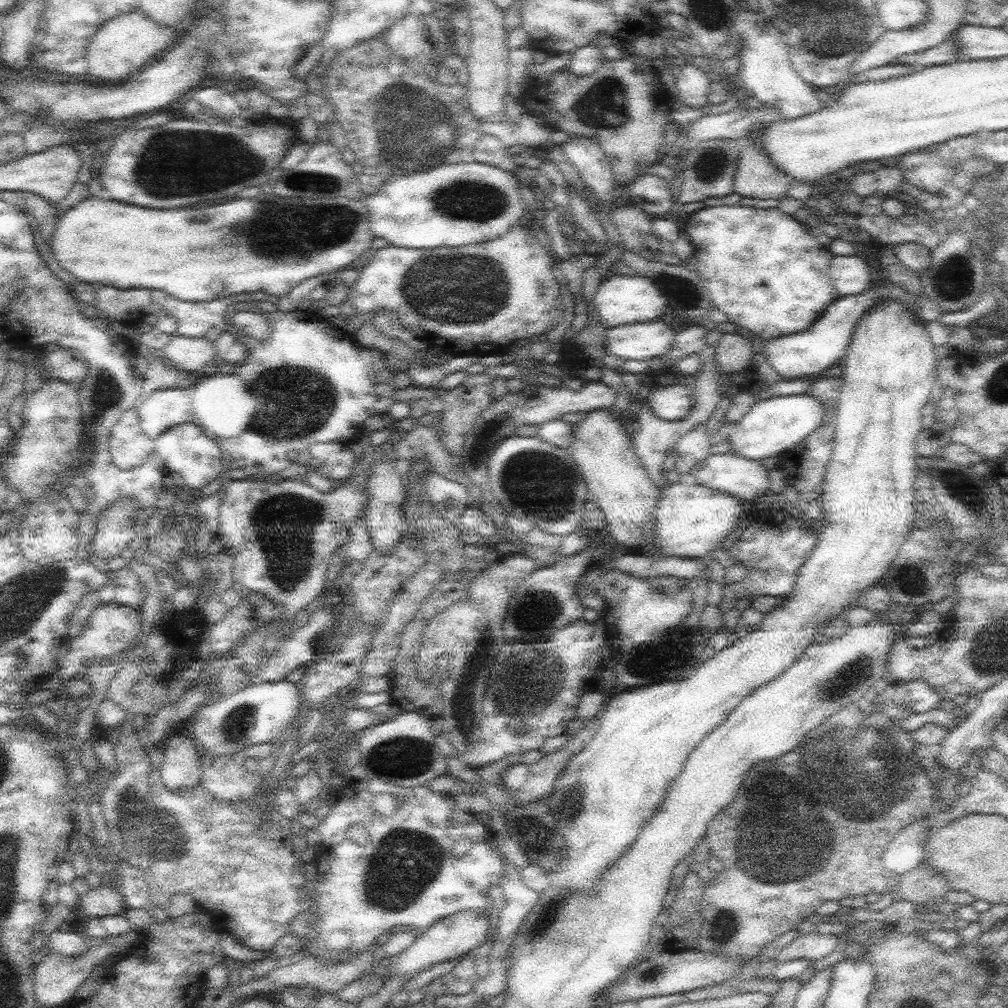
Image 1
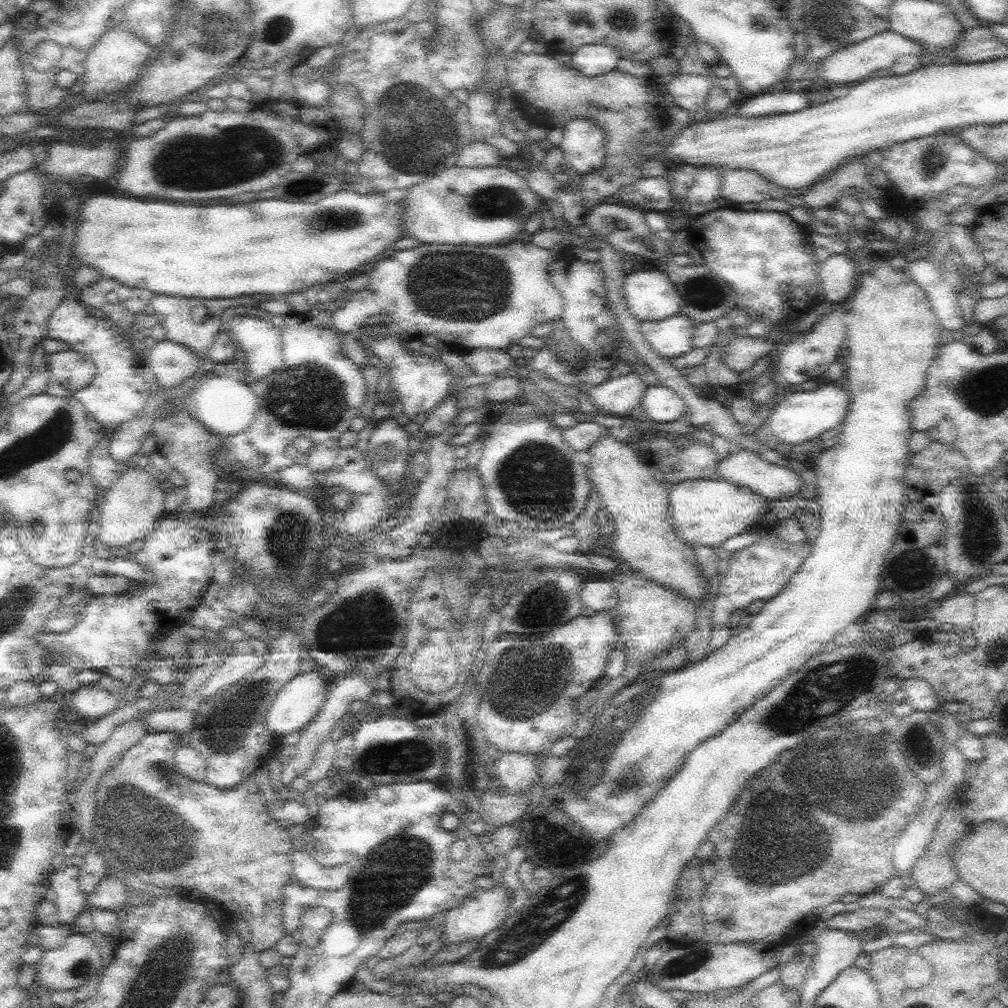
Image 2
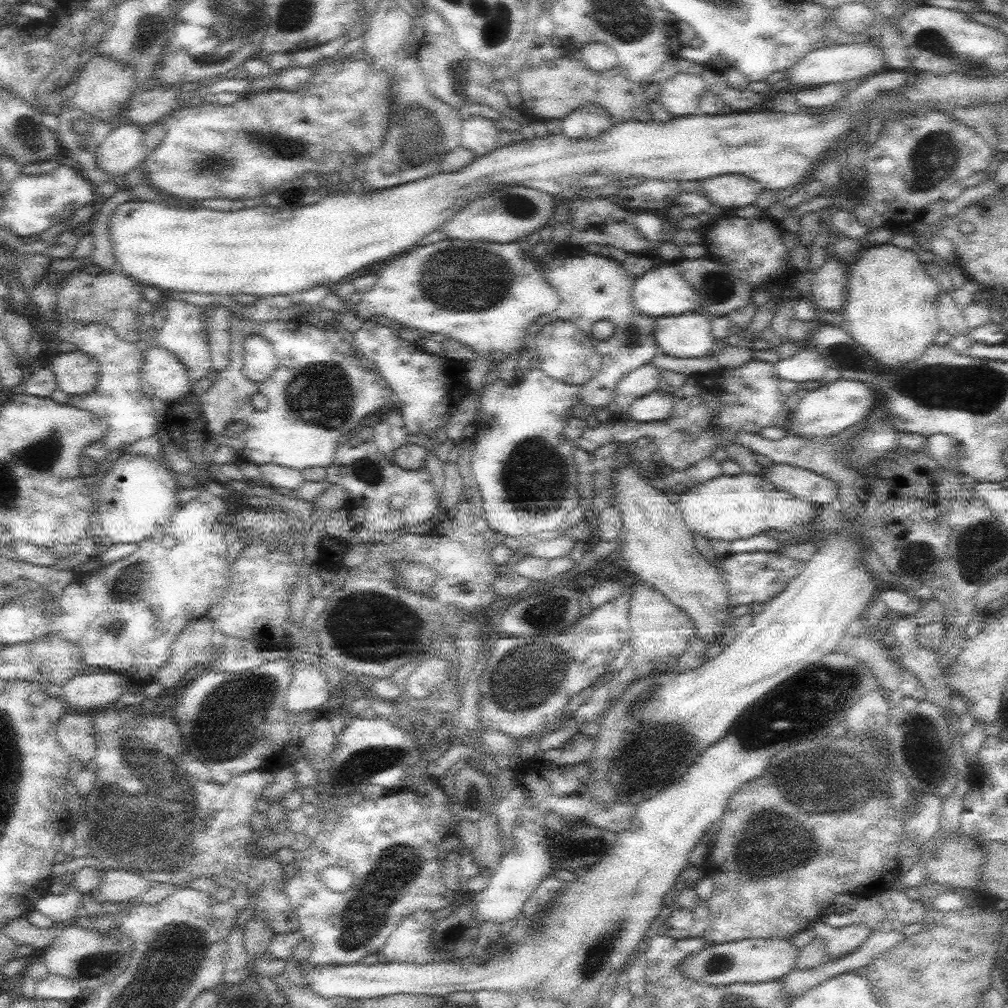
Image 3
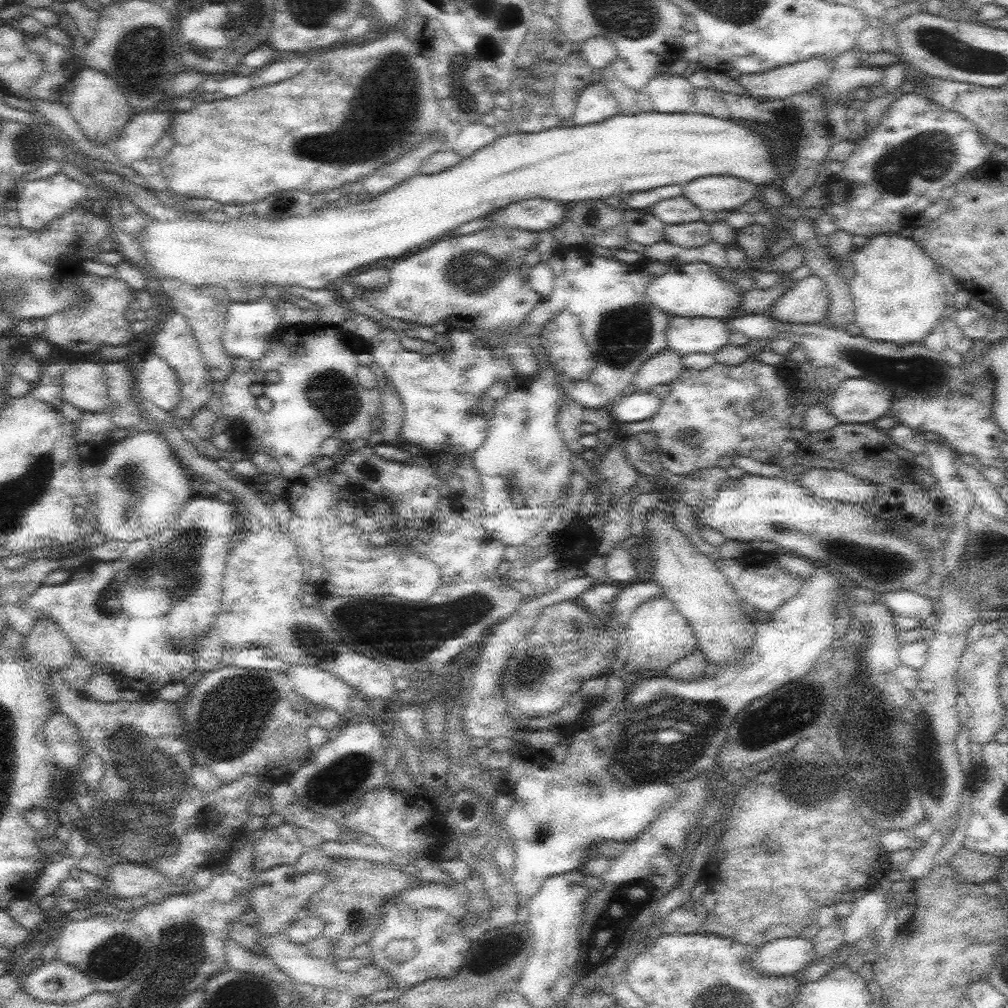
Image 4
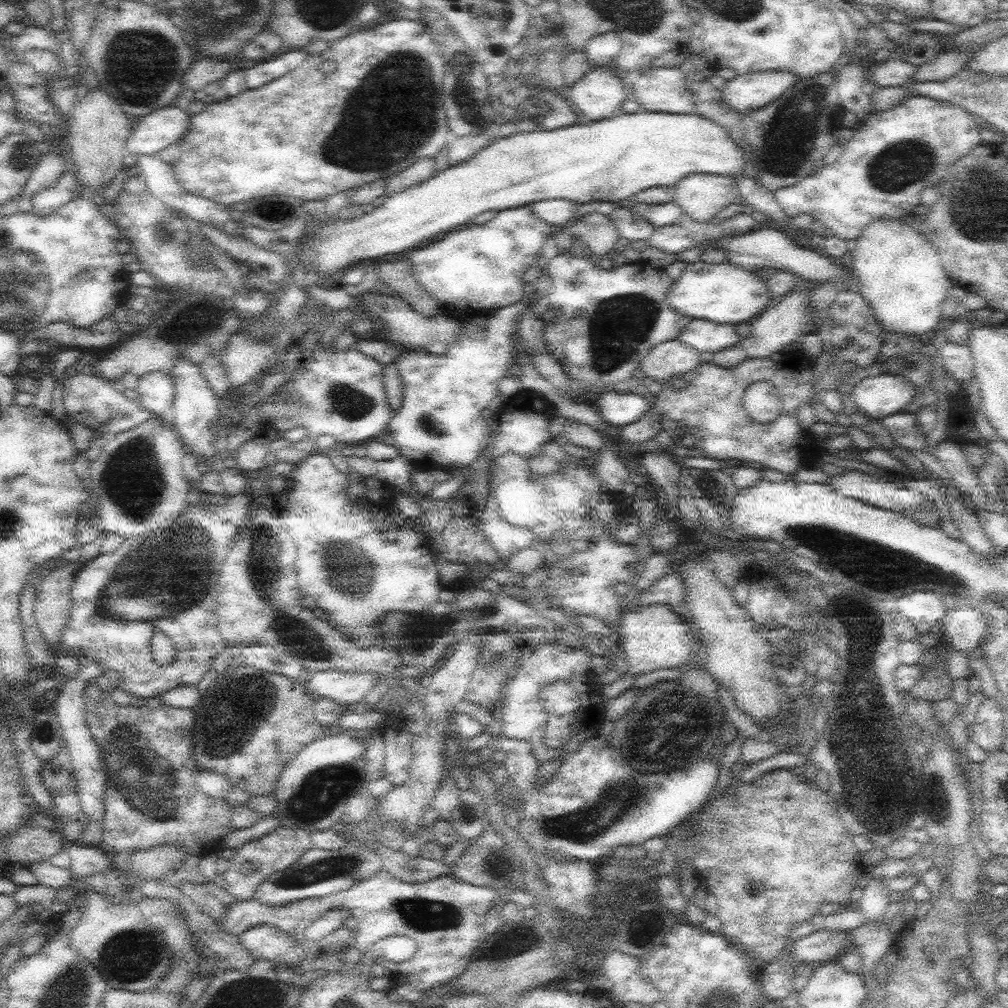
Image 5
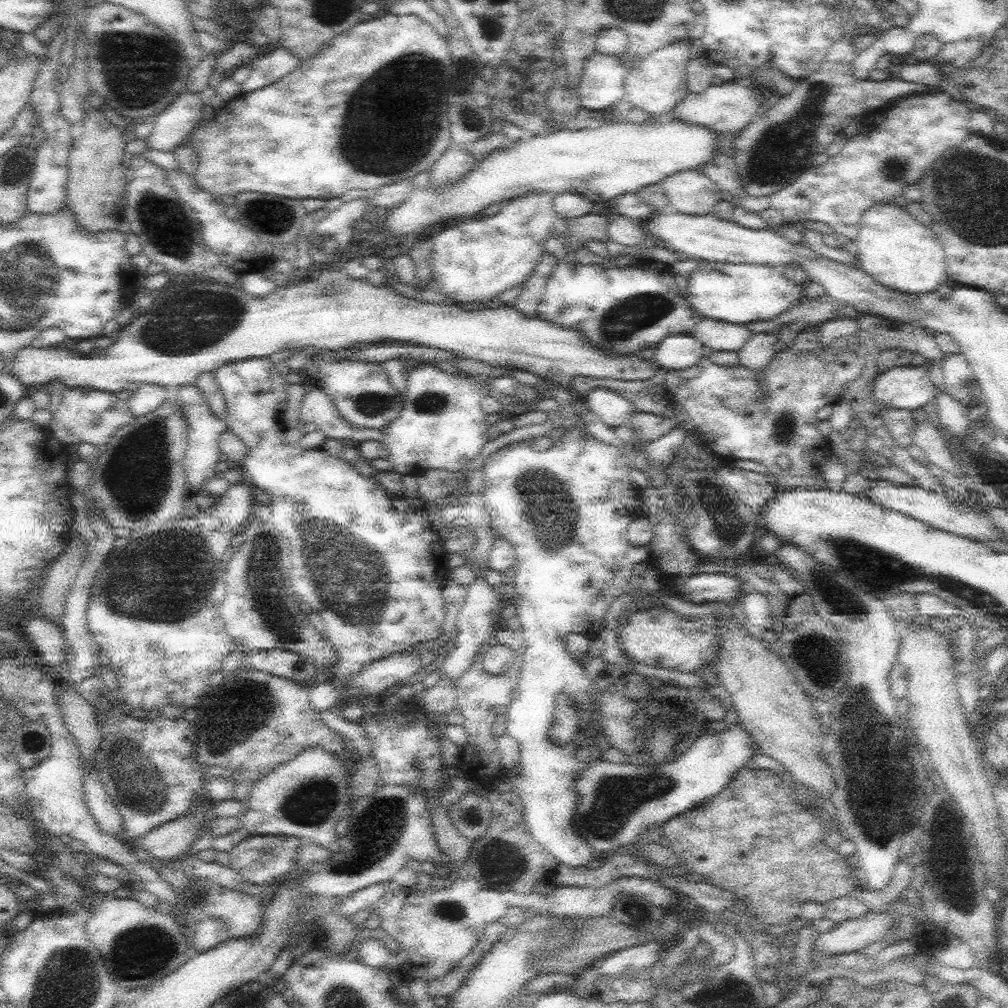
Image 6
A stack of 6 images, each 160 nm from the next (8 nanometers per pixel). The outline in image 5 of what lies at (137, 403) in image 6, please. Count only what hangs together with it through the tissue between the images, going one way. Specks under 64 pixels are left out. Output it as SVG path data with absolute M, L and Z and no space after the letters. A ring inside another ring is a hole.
M159 370L139 379L136 387L141 406L158 416L169 416L175 397L175 382L171 374Z

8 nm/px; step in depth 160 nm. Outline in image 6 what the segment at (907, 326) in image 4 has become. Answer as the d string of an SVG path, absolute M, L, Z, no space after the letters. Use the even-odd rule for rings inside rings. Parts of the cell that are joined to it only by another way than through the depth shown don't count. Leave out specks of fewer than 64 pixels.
M896 203L874 204L864 212L859 233L854 242L858 247L856 260L858 260L859 268L862 268L864 272L886 288L906 292L908 296L924 296L924 294L936 292L940 284L952 283L944 260L944 249L934 231L926 227L926 224L916 220L908 210L901 208Z

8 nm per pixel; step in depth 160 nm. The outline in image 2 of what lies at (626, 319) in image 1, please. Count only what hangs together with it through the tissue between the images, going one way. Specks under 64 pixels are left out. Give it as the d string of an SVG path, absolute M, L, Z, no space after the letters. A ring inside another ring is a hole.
M660 269L644 270L624 278L624 304L641 322L661 321L679 315L683 296Z

